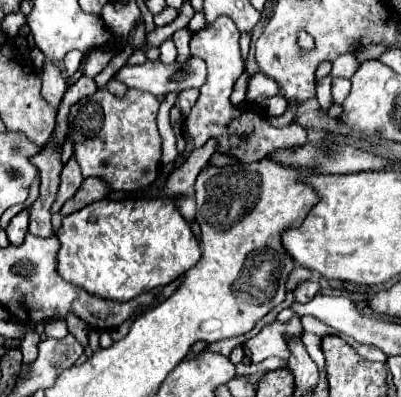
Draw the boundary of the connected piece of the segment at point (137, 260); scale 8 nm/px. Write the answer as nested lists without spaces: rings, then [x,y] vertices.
[[[171,198],[99,200],[63,218],[57,234],[61,250],[57,270],[63,280],[87,292],[127,302],[129,298],[167,286],[201,258],[201,246]]]

